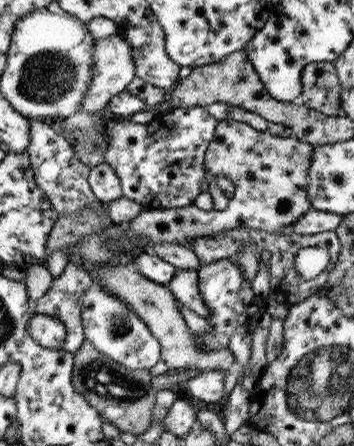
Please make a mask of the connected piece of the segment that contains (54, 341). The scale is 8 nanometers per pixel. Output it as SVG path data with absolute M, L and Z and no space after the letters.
M35 313L29 322L30 334L44 348L50 350L65 350L64 343L67 339L65 324L55 316Z

